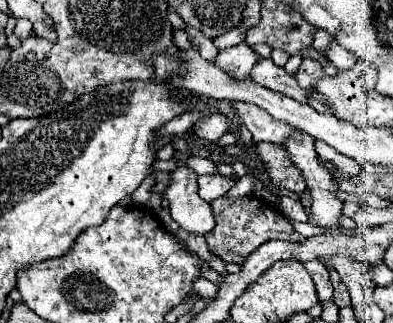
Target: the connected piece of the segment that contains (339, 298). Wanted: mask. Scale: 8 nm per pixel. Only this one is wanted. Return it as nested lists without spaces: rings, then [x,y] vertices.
[[[333,267],[329,269],[329,273],[331,273],[331,283],[333,283],[333,287],[335,287],[335,293],[333,293],[333,303],[335,303],[337,307],[349,307],[349,305],[351,305],[349,291],[347,291],[347,287],[343,285],[343,281],[341,281],[339,273],[337,273]]]

